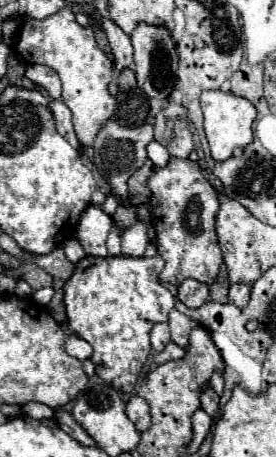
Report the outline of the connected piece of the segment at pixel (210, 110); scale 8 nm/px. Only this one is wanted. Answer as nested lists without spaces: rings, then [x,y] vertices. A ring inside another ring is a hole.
[[[219,89],[203,91],[201,93],[201,109],[203,109],[203,115],[205,115],[205,135],[207,135],[211,155],[213,155],[215,161],[229,159],[237,147],[243,149],[253,141],[251,125],[253,125],[253,119],[257,115],[257,109],[249,99],[233,95],[233,93],[219,91]]]

